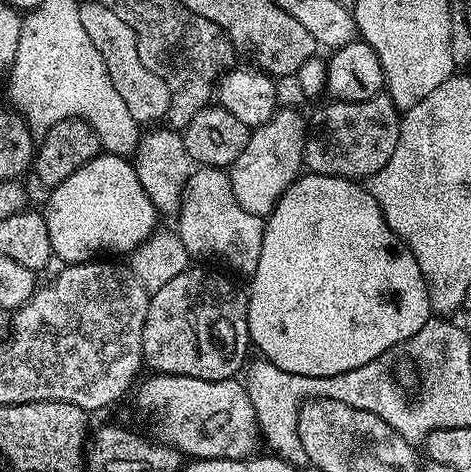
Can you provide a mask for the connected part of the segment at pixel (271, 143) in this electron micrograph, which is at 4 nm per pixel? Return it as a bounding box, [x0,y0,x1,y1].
[227,108,306,216]

